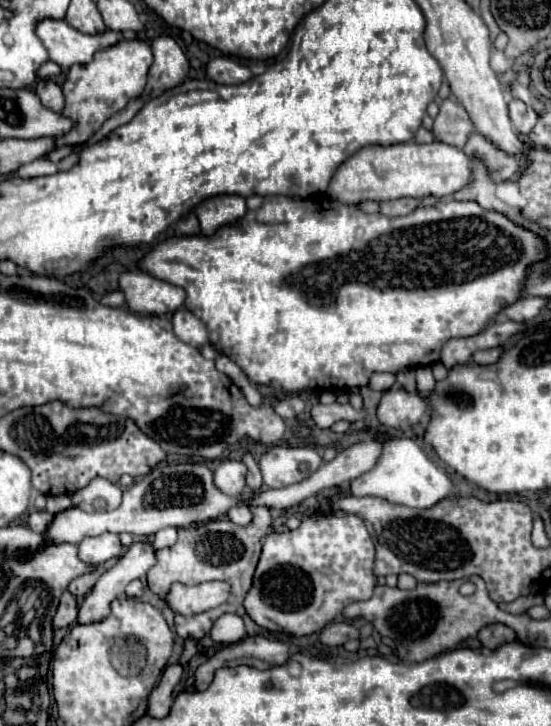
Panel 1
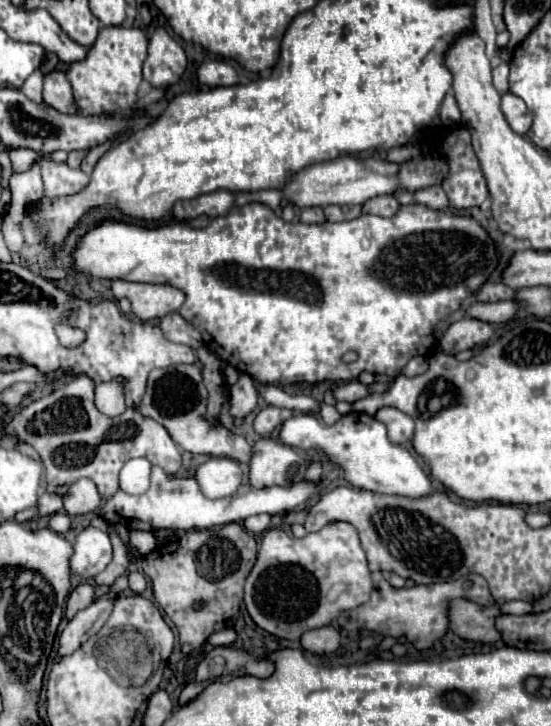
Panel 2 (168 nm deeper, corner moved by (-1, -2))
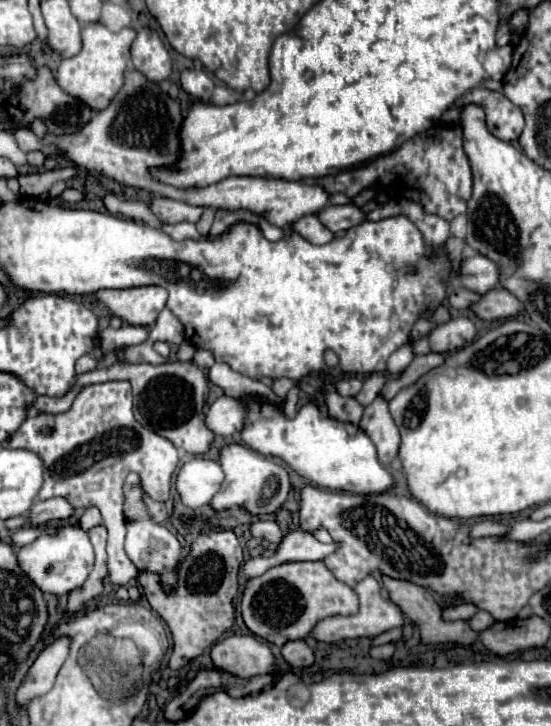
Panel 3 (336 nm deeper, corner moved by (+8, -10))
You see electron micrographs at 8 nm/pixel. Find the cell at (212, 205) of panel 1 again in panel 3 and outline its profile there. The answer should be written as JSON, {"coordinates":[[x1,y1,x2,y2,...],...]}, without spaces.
{"coordinates":[[155,196,149,202,151,212,165,224,177,224,177,222,197,222,203,214,203,208,189,206,179,200,169,200,163,196]]}

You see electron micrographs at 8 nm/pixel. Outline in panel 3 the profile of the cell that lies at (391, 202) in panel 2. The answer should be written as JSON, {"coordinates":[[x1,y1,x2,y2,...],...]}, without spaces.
{"coordinates":[[345,204,345,206,327,206,325,210,319,212,319,220,331,232,339,232,339,230,349,230,355,224,361,224,365,216,357,206]]}

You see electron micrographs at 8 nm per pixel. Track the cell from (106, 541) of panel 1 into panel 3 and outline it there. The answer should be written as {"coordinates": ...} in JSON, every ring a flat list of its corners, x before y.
{"coordinates":[[61,524,55,534,43,534,35,542,19,548,17,562,43,594,61,596,69,594,73,588,79,588,87,580,93,570,95,554,87,532,83,532,79,524]]}

